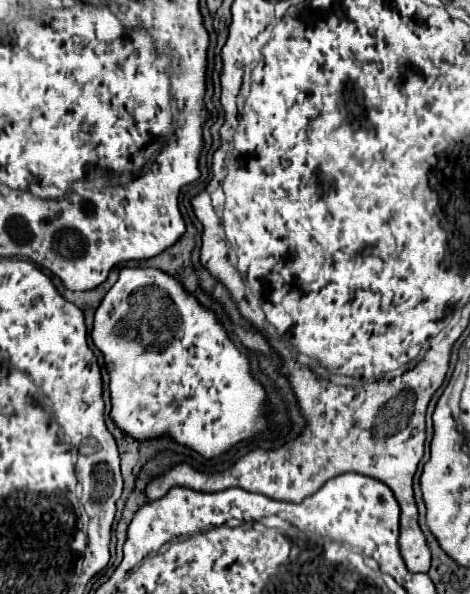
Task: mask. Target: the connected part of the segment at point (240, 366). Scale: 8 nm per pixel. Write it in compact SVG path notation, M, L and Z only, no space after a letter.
M122 267L120 269L120 277L114 283L114 287L106 293L106 297L102 299L96 317L94 317L94 331L92 331L92 341L94 345L102 351L104 355L104 363L110 375L110 395L112 395L112 413L110 417L114 419L114 423L128 435L136 437L136 439L148 439L148 437L158 437L158 435L172 435L180 445L192 447L194 451L198 451L202 457L212 459L216 455L222 455L224 451L228 451L232 445L236 445L242 439L248 439L260 431L266 429L266 419L264 419L264 399L266 393L262 389L262 385L258 381L252 379L250 375L250 365L246 355L242 355L232 341L228 339L226 331L222 325L218 325L216 315L204 307L200 307L200 303L182 289L182 285L170 277L168 273L164 273L159 269L148 267Z

